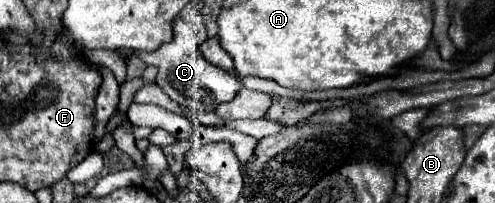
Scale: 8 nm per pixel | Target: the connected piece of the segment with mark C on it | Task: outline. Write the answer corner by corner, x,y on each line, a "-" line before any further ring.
178,16
174,20
174,40
168,44
162,44
154,52
138,52
138,56
146,62
158,68
156,84
180,106
190,110
216,110
218,104
230,102
242,88
236,72
220,70
218,66
206,62
206,58
200,52
200,36
196,36
196,26
186,16

